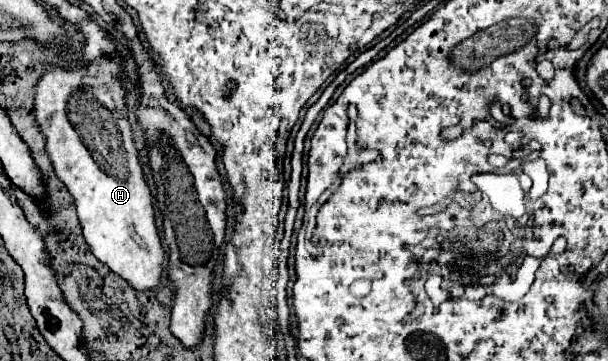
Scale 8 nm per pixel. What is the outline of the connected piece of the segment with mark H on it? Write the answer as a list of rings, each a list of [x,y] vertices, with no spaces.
[[[85,17],[79,27],[85,35],[83,53],[89,65],[79,67],[77,61],[67,69],[45,65],[45,75],[35,87],[37,121],[47,137],[47,153],[55,173],[75,199],[83,235],[93,255],[135,289],[157,291],[165,251],[155,227],[155,199],[145,181],[123,101],[127,89],[119,75],[121,65],[109,59],[115,45],[101,25]]]

